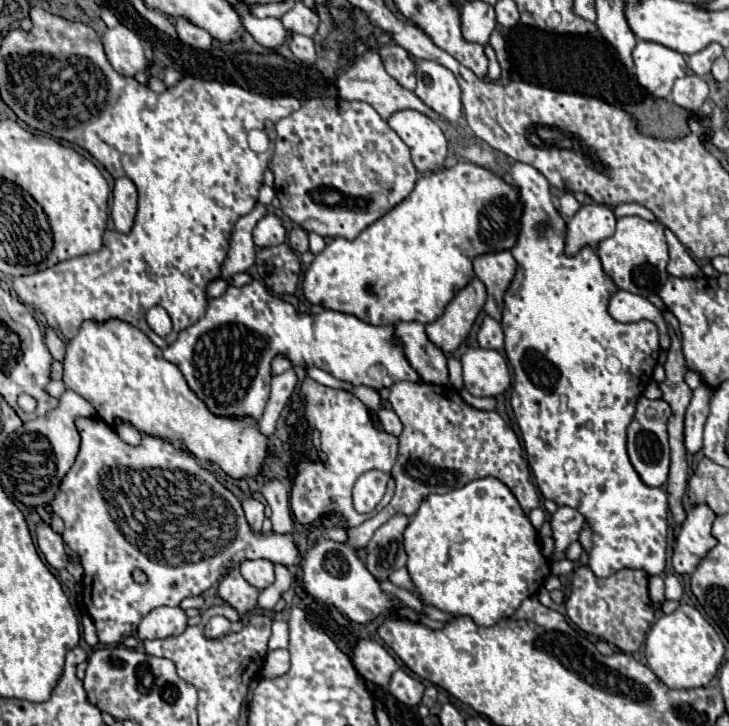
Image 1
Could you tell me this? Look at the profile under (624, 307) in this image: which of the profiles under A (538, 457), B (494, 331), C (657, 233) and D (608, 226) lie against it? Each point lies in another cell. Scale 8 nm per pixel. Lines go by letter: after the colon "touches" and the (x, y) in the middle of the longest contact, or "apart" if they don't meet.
A: touches (621, 321)
B: apart
C: touches (633, 293)
D: apart

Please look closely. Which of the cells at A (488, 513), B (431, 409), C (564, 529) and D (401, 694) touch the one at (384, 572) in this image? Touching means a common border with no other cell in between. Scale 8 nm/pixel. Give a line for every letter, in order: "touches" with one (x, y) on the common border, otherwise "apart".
A: touches (403, 543)
B: touches (384, 523)
C: apart
D: apart

